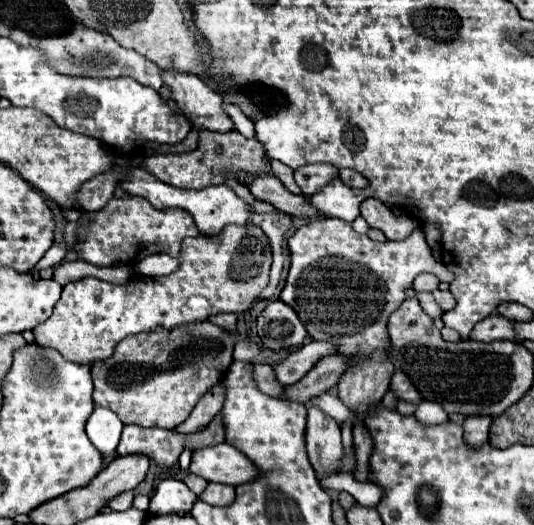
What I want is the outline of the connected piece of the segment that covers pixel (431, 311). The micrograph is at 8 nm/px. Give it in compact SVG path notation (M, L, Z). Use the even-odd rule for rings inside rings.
M416 294L416 296L418 296L418 300L420 300L420 306L424 308L424 312L426 312L432 320L436 320L436 318L442 316L442 310L440 310L440 306L436 304L436 300L432 298L432 294Z

